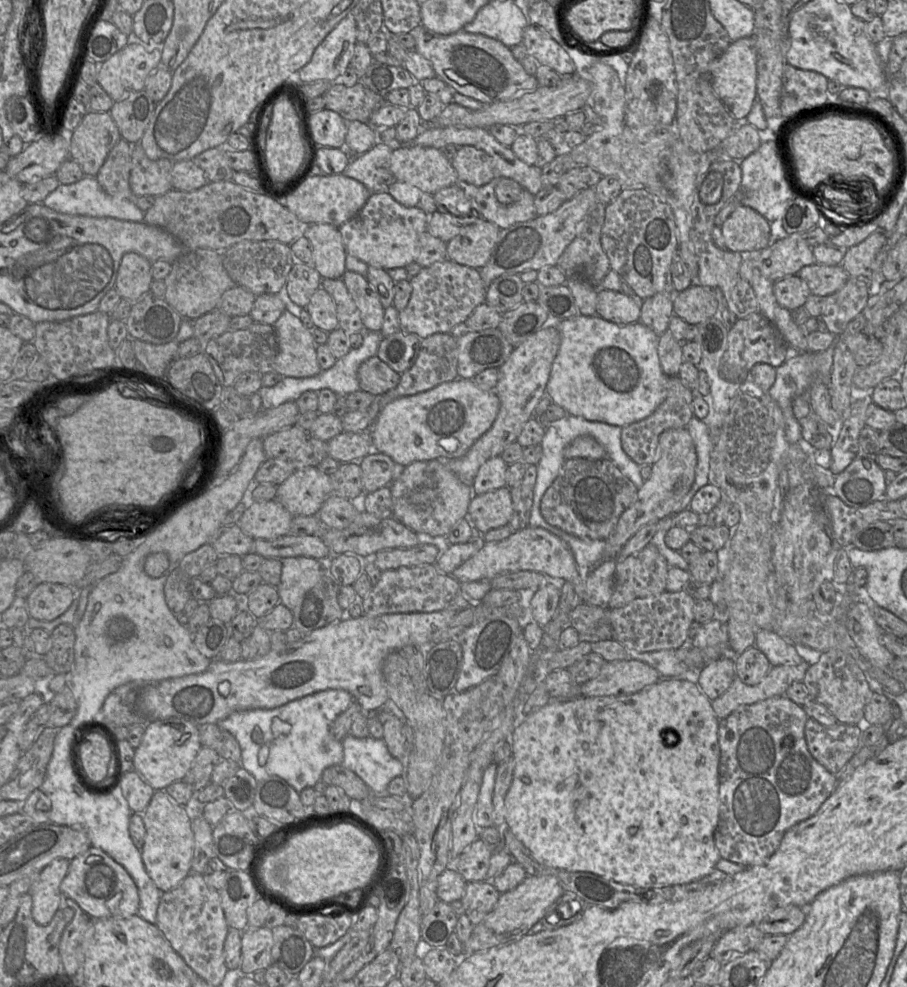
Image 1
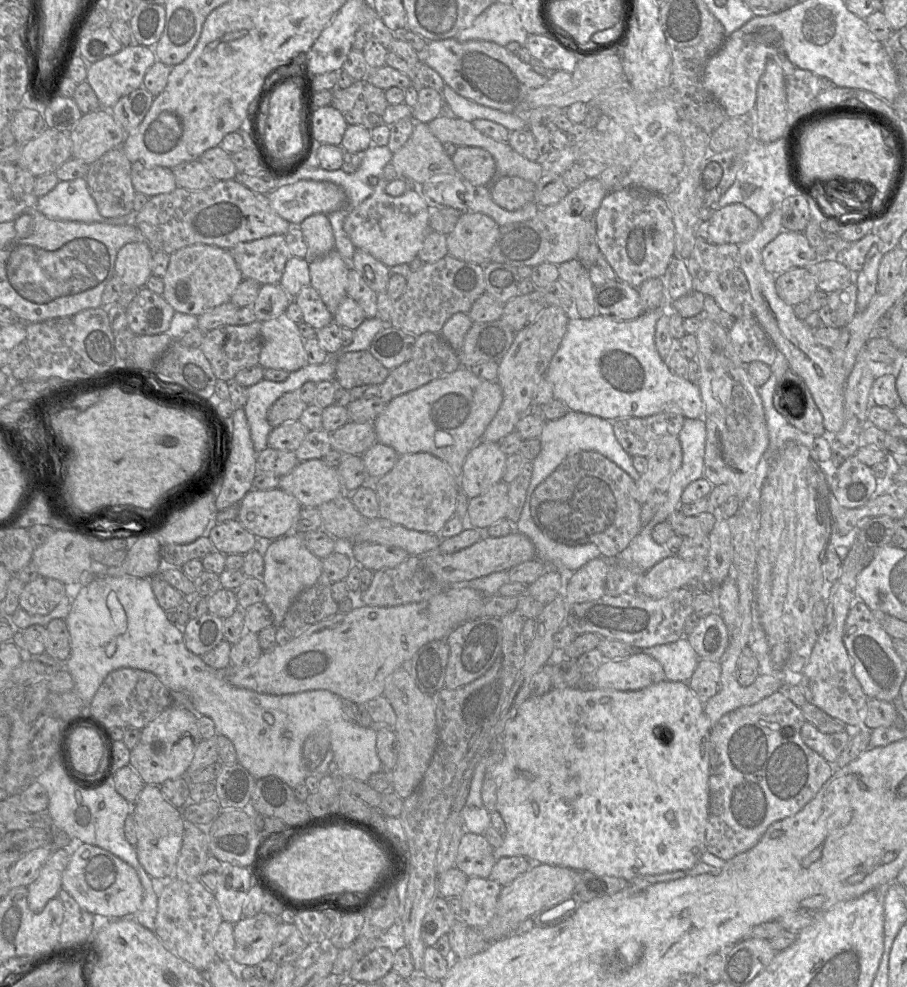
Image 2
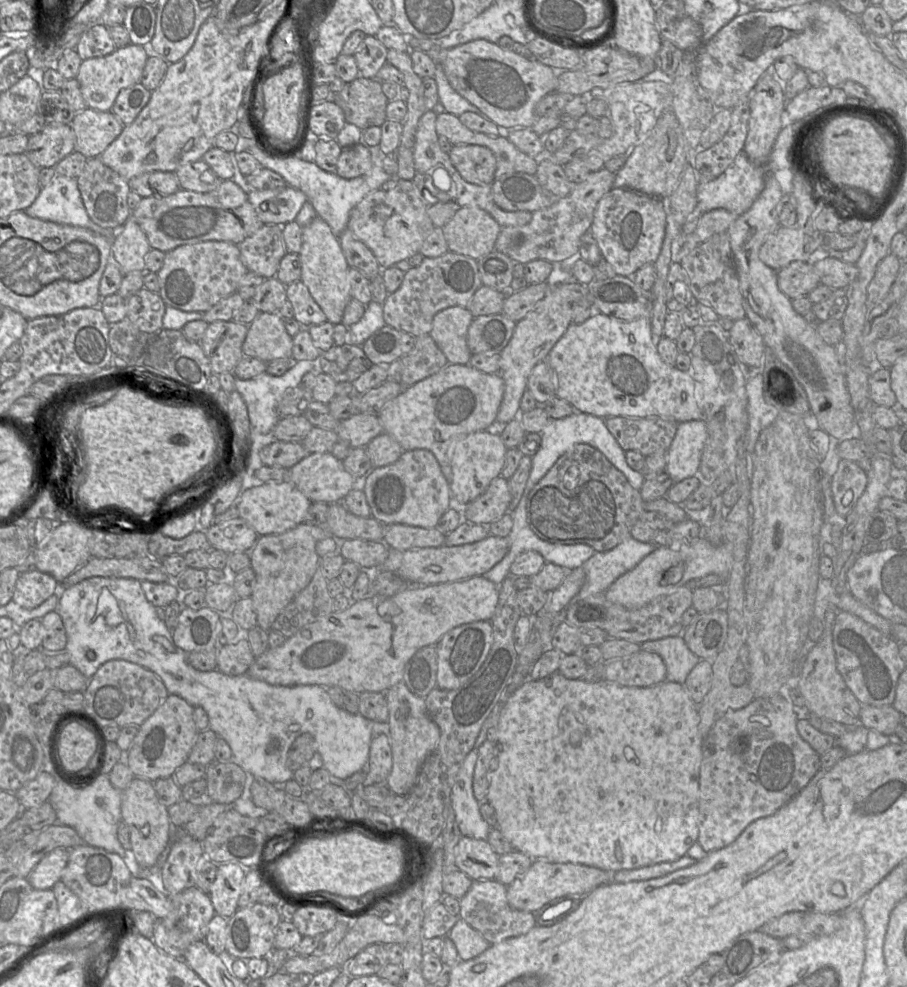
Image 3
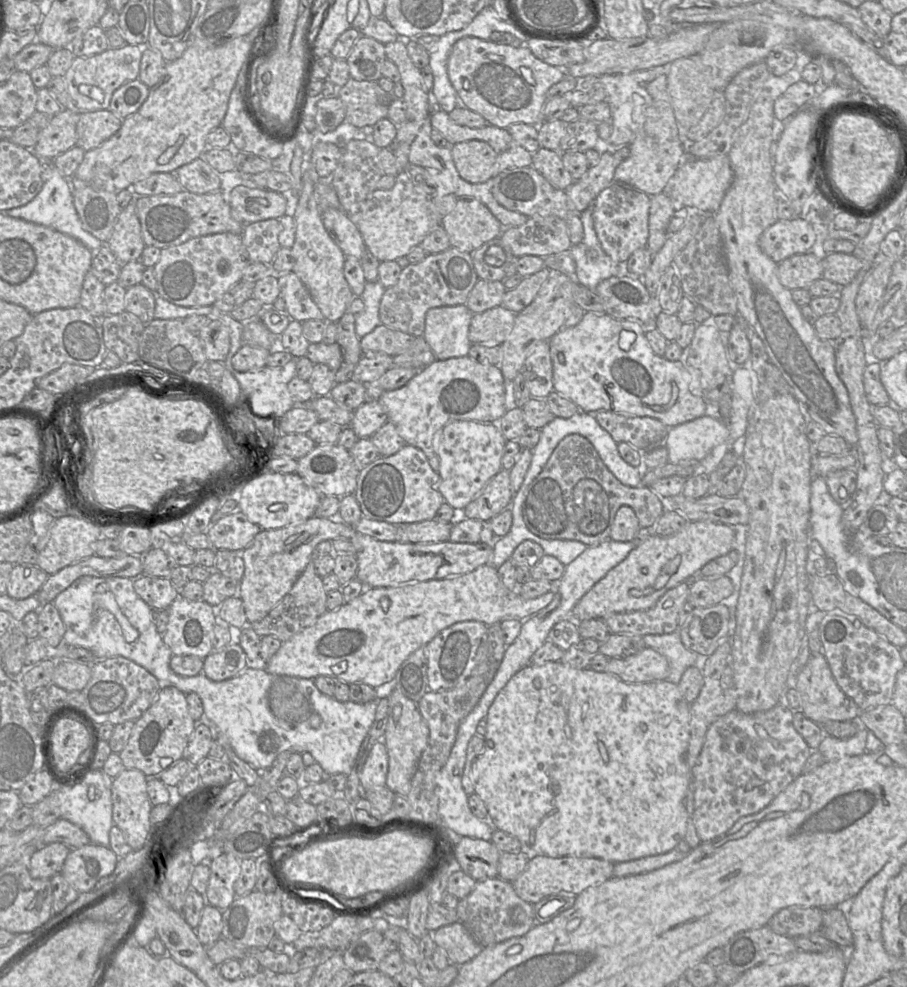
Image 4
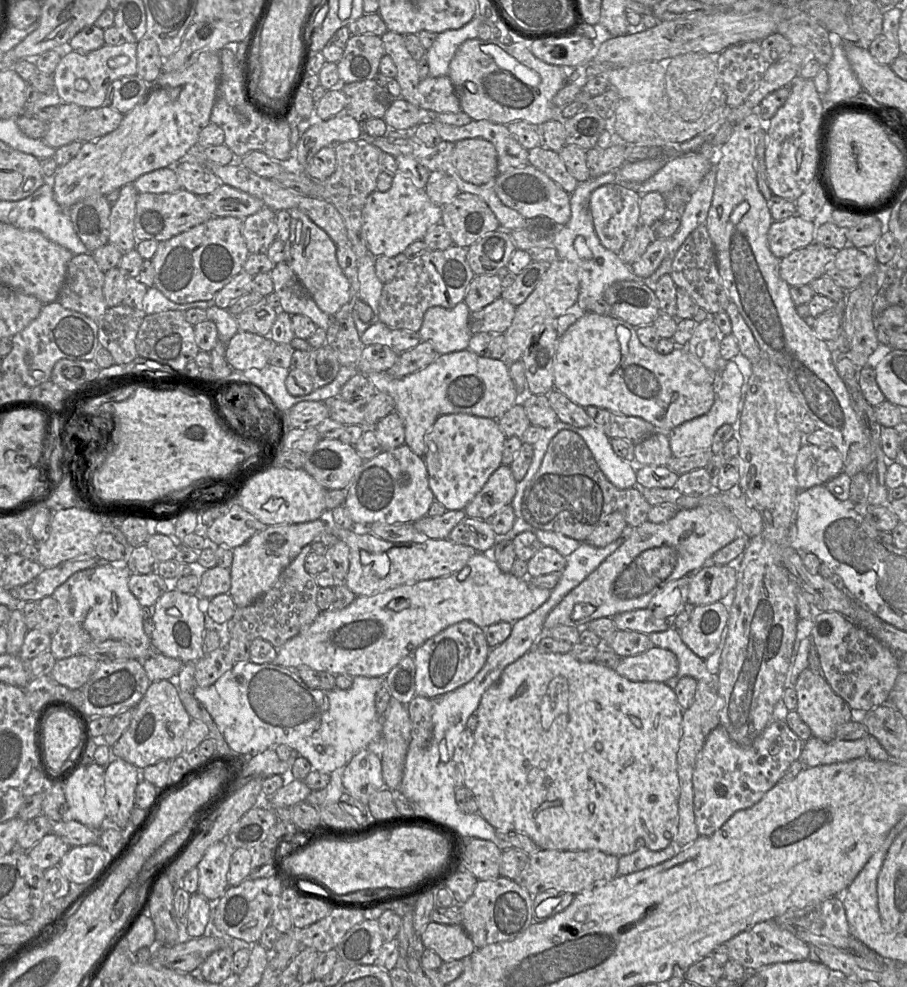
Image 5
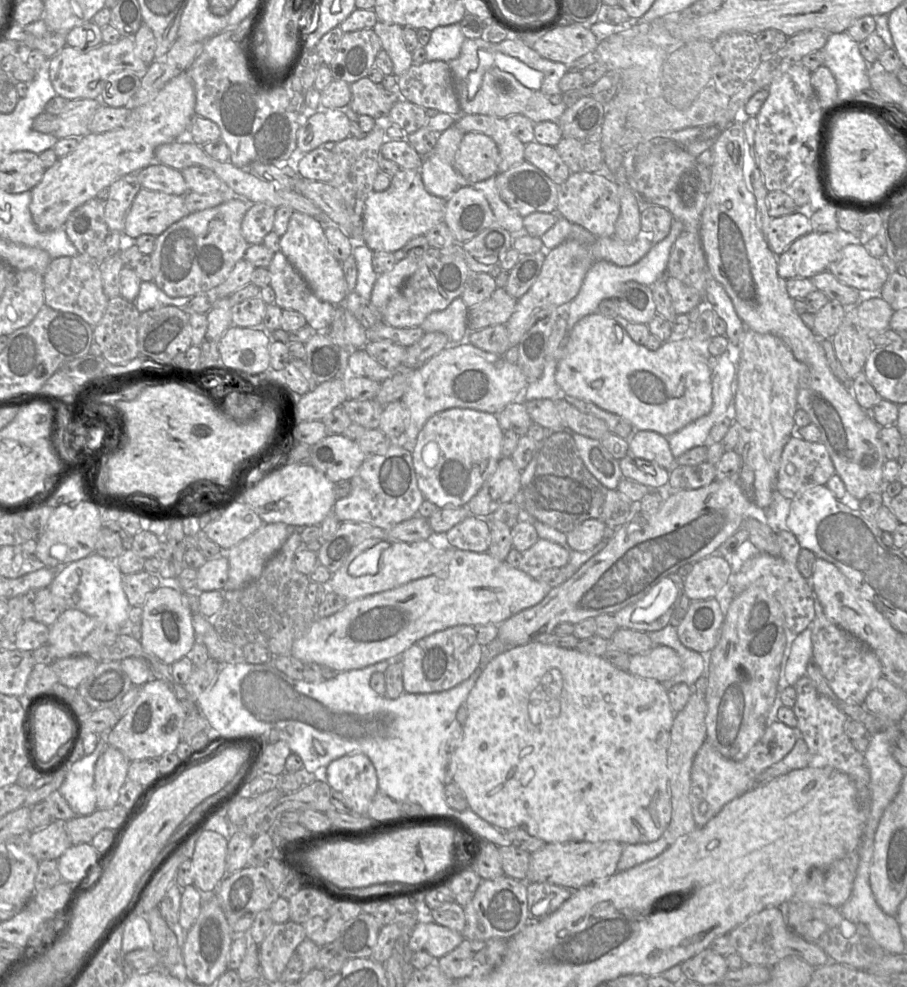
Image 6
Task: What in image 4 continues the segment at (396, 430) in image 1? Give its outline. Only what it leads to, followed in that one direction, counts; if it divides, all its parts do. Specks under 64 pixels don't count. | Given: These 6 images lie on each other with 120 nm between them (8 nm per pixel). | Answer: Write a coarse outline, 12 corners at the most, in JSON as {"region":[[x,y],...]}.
{"region":[[435,360],[379,399],[438,473],[435,433],[507,412],[499,366]]}

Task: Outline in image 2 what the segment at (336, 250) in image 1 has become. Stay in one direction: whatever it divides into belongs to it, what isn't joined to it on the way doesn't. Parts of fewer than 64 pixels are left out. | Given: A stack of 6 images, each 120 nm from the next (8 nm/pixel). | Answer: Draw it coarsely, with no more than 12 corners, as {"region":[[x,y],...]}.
{"region":[[313,214],[299,227],[307,244],[306,259],[335,249],[326,214]]}

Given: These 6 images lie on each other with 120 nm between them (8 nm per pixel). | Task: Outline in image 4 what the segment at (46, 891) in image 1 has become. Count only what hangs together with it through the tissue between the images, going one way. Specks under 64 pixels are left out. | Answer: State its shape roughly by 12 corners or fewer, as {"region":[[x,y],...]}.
{"region":[[51,843],[36,850],[27,862],[33,878],[61,873],[71,848]]}

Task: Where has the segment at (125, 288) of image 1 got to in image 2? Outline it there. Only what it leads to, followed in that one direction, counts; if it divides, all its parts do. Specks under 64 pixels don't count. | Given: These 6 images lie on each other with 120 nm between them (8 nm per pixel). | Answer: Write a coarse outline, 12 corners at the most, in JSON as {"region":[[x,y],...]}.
{"region":[[145,240],[117,253],[114,275],[126,286],[144,287],[153,252]]}

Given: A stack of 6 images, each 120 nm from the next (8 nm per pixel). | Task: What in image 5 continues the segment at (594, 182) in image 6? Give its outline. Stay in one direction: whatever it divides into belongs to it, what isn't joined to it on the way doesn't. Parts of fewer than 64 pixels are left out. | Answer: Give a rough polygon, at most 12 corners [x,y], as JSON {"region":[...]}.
{"region":[[615,183],[592,192],[589,211],[608,250],[640,225],[637,192]]}

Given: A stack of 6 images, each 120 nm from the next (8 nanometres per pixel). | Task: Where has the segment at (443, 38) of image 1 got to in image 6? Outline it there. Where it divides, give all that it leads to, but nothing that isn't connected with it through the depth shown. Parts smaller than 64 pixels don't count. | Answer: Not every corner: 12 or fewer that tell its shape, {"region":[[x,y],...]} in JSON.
{"region":[[515,35],[448,62],[462,114],[558,122],[568,67]]}

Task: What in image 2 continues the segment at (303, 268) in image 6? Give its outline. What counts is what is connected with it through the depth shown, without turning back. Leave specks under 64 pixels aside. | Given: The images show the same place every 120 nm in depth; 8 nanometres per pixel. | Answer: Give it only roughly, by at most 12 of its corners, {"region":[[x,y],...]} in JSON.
{"region":[[336,249],[309,262],[310,285],[333,315],[348,296]]}

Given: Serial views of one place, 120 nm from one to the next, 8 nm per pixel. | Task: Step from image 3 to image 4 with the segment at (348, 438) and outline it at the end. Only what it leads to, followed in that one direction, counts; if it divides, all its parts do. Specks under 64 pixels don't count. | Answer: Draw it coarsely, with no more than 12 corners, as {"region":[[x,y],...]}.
{"region":[[366,401],[347,427],[359,439],[371,438],[387,422],[380,401]]}

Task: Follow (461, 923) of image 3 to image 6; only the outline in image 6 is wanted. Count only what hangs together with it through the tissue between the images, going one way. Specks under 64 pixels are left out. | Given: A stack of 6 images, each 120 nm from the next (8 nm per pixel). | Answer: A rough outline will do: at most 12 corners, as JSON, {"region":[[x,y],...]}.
{"region":[[419,921],[408,947],[438,960],[463,940],[461,933]]}

